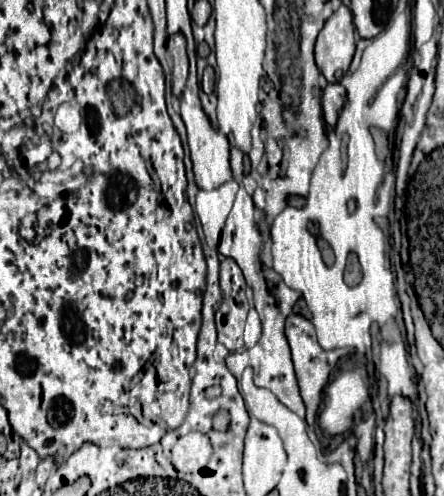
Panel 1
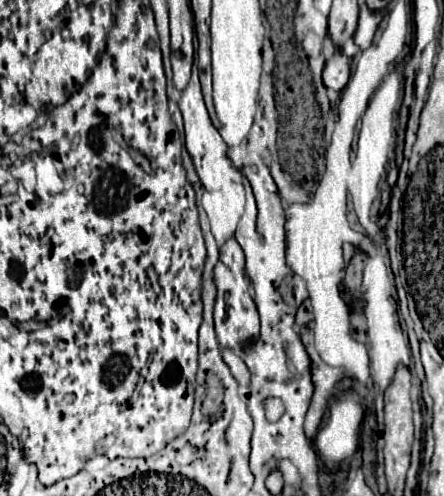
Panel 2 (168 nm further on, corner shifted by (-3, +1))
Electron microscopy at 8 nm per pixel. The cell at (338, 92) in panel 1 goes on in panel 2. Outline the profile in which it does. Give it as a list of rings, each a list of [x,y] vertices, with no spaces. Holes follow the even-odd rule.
[[[336,51],[330,61],[326,61],[324,67],[324,85],[336,93],[340,93],[346,87],[346,81],[350,79],[350,61],[344,53]]]

